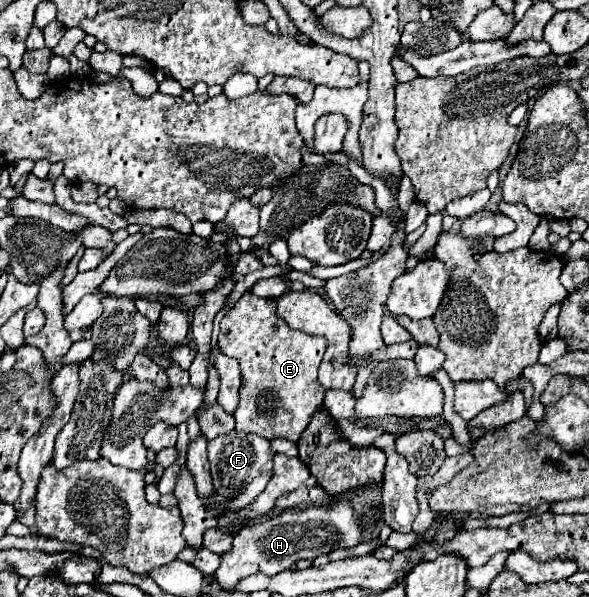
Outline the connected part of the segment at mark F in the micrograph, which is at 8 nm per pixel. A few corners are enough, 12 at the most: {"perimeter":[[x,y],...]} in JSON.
{"perimeter":[[233,431],[209,441],[215,493],[241,495],[273,467],[265,437]]}

